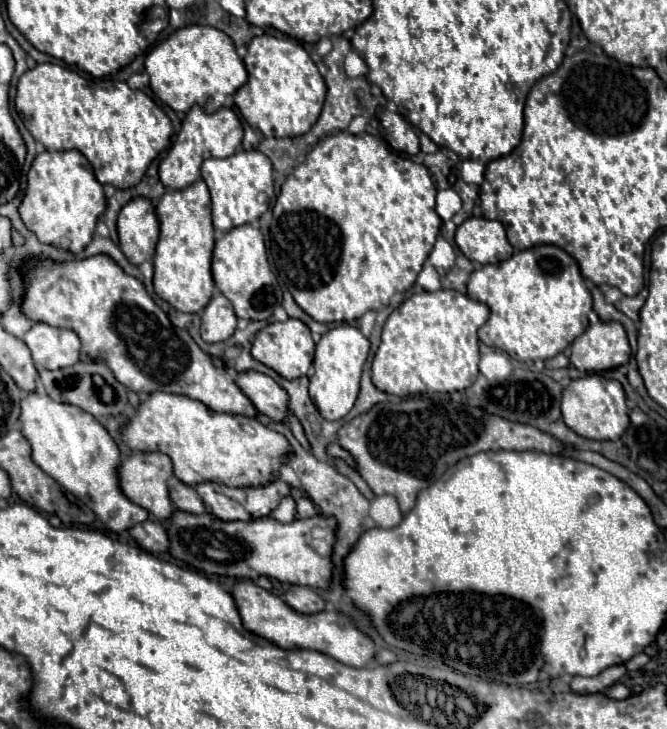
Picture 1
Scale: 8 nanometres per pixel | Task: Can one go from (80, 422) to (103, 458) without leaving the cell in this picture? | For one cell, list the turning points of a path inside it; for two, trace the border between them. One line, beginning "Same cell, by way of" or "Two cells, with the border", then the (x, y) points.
Same cell, by way of (102, 442)

